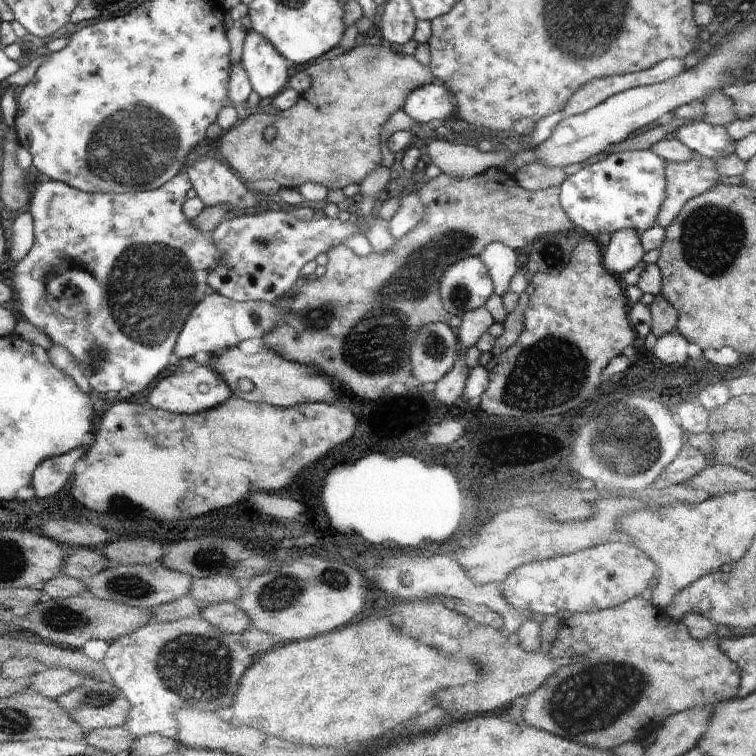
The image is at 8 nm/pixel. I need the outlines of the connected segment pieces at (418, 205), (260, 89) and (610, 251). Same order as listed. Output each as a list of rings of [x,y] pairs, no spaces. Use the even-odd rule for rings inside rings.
[[[418,190],[401,198],[398,212],[386,223],[389,233],[396,239],[408,234],[425,216],[425,205],[422,204]]]
[[[254,29],[245,35],[241,63],[250,76],[253,91],[261,99],[275,97],[289,79],[290,61]]]
[[[620,229],[611,234],[605,248],[604,264],[612,274],[623,274],[642,261],[645,252],[639,234],[632,229]]]

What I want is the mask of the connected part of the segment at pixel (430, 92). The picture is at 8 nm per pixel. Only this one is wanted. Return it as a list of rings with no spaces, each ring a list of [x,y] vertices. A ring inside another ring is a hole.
[[[436,80],[412,89],[404,105],[404,112],[418,122],[444,120],[454,111],[449,90]]]

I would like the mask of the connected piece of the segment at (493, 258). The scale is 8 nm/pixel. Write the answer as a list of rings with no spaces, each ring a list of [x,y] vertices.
[[[492,243],[479,254],[490,271],[492,282],[495,282],[496,294],[500,296],[508,292],[512,277],[520,272],[516,267],[518,253],[505,244]]]

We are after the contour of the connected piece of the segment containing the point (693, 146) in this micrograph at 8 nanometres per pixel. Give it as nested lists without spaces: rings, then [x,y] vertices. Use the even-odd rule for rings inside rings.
[[[688,121],[673,135],[694,153],[716,161],[735,152],[735,140],[728,128],[704,121]]]

